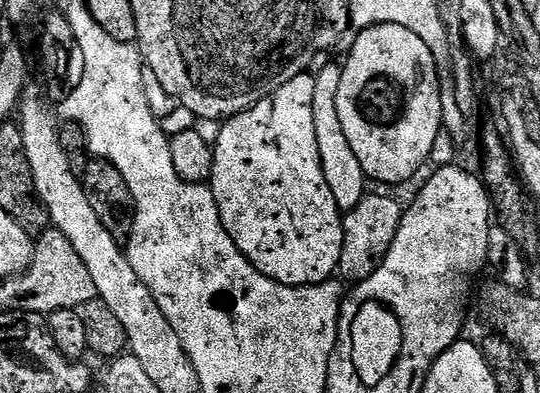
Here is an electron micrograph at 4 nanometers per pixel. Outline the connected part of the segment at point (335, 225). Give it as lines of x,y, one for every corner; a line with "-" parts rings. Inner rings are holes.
304,72
293,76
293,80
281,84
281,88
277,88
270,98
263,98
257,105
251,106
245,112
235,115
234,118
226,119
220,128
220,138
213,145
215,163
209,185
217,200
217,208
225,232
229,232
236,248
260,272
286,286
318,286
320,282
328,281
338,271
341,260
344,215
339,209
337,200
333,200
333,192
329,192
329,184
325,184
325,176
321,172
321,156
317,152
317,134
313,132
313,108
311,105
313,104
314,87
315,79
310,73

